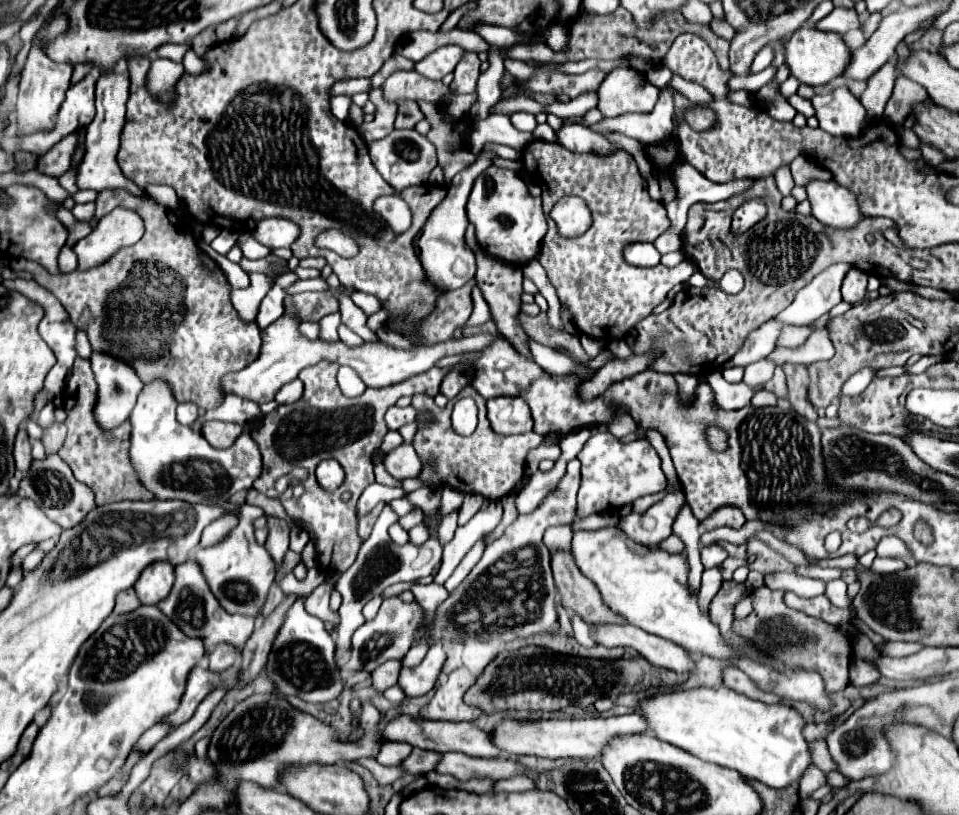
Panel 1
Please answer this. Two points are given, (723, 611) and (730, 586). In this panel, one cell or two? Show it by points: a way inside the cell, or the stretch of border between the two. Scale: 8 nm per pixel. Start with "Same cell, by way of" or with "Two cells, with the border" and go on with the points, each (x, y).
Same cell, by way of (720, 598)

